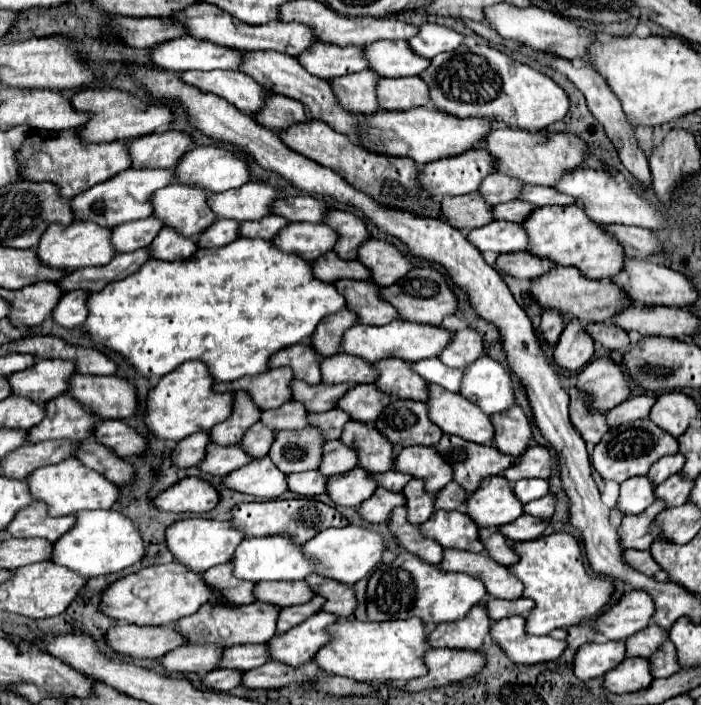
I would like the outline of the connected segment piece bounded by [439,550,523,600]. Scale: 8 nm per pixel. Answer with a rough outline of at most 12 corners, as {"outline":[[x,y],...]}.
{"outline":[[443,550],[441,570],[485,582],[491,598],[515,600],[523,584],[485,554]]}

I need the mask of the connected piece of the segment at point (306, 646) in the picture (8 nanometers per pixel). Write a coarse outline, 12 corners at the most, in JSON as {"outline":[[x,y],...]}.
{"outline":[[319,612],[267,642],[273,662],[303,666],[337,622]]}

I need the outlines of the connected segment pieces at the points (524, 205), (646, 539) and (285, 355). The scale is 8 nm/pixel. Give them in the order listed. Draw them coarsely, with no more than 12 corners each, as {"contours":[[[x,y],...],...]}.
{"contours":[[[511,200],[493,206],[493,218],[521,224],[529,202]],[[663,502],[635,516],[623,516],[617,532],[621,546],[647,550],[653,518]],[[295,344],[271,358],[307,384],[321,382],[317,352]]]}

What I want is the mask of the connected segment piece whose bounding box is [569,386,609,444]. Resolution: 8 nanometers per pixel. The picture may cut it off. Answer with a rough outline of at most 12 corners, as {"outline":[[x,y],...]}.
{"outline":[[569,388],[569,414],[585,442],[609,430],[605,414],[587,408],[589,398]]}

